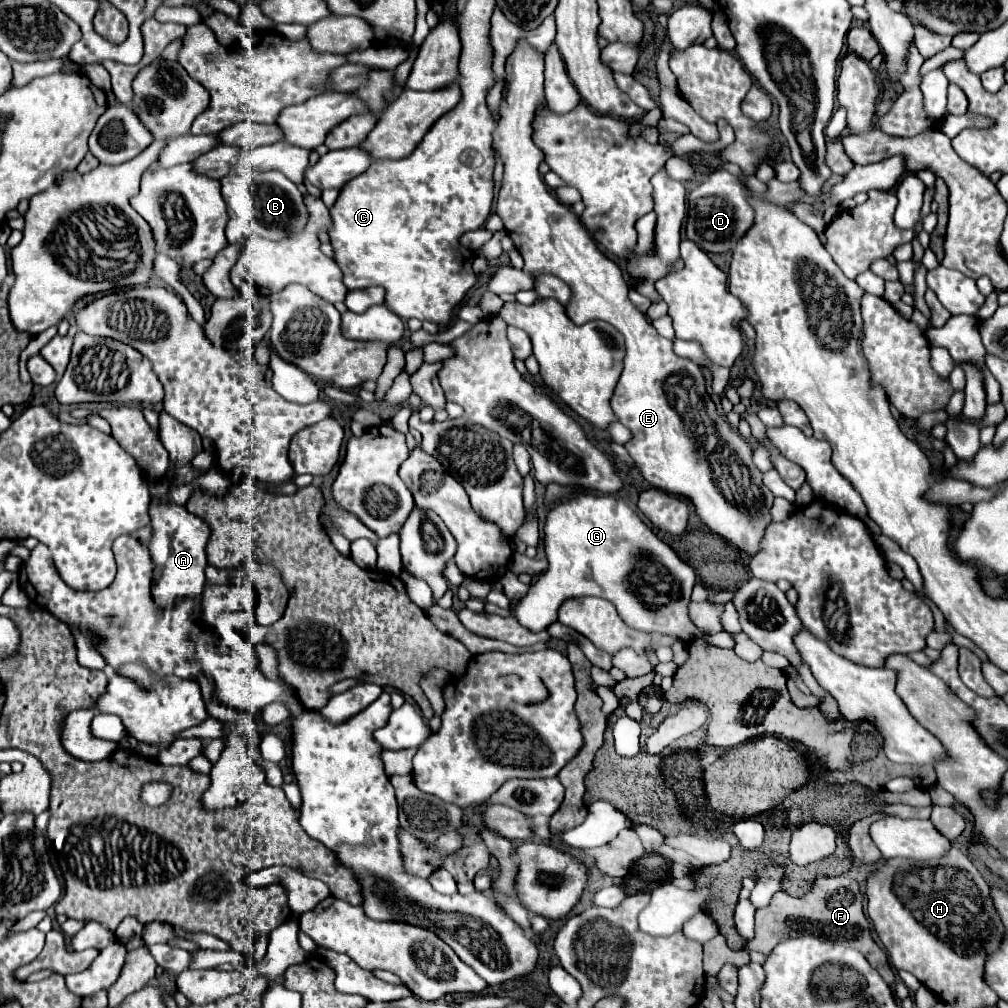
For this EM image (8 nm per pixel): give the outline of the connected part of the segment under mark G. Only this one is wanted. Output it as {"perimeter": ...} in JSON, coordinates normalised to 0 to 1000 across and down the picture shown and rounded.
{"perimeter":[[[574,489],[549,501],[541,517],[543,566],[525,582],[523,590],[509,596],[509,612],[527,628],[541,626],[553,616],[553,604],[568,592],[598,592],[606,596],[614,612],[638,628],[666,630],[680,638],[695,633],[704,640],[727,643],[727,630],[696,628],[684,612],[684,596],[689,580],[688,563],[658,539],[628,505],[606,491]]]}

